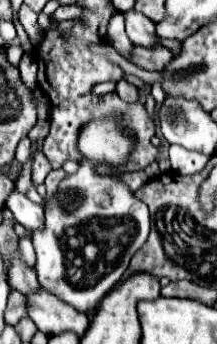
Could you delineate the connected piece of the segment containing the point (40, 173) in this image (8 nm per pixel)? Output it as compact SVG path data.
M37 151L35 159L33 159L33 183L41 185L45 181L45 177L47 177L49 171L51 171L51 165L49 165L47 157L41 151Z

